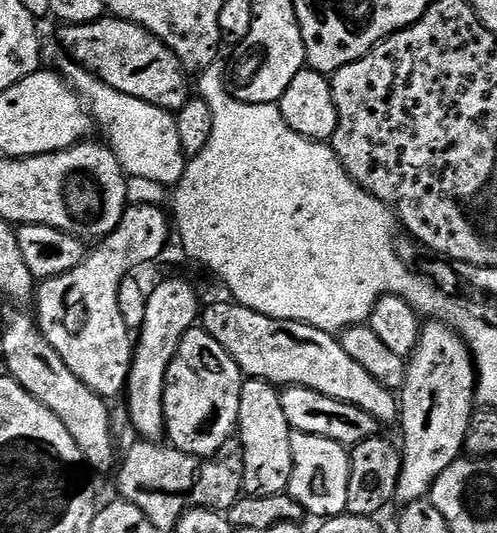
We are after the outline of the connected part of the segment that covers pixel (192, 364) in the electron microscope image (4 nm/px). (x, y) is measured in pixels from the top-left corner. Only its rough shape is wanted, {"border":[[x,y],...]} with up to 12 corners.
{"border":[[203,327],[164,384],[172,448],[215,458],[237,436],[245,380]]}

